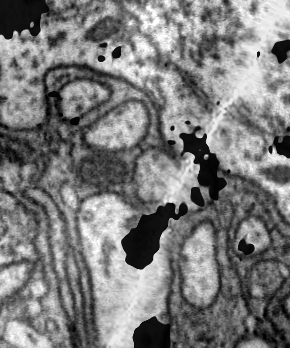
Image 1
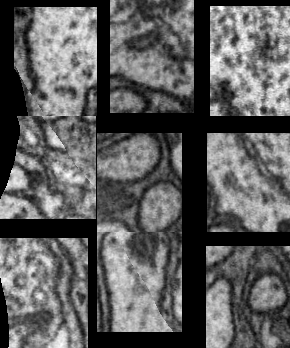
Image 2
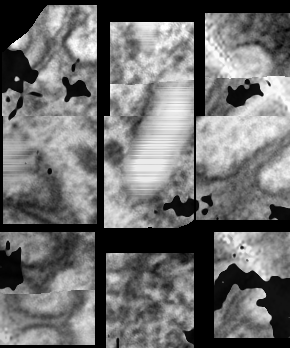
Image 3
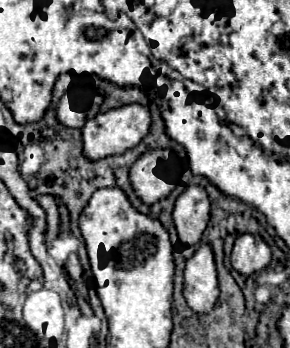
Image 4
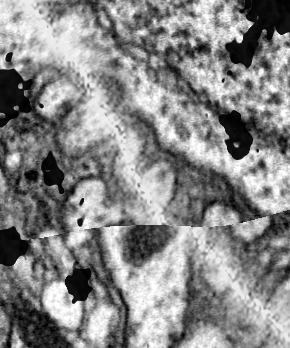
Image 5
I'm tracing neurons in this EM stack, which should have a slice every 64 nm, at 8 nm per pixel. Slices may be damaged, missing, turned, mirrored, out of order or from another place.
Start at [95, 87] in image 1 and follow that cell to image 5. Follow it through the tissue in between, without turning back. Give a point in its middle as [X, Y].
[59, 97]

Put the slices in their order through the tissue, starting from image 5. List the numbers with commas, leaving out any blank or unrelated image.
5, 4, 3, 2, 1

